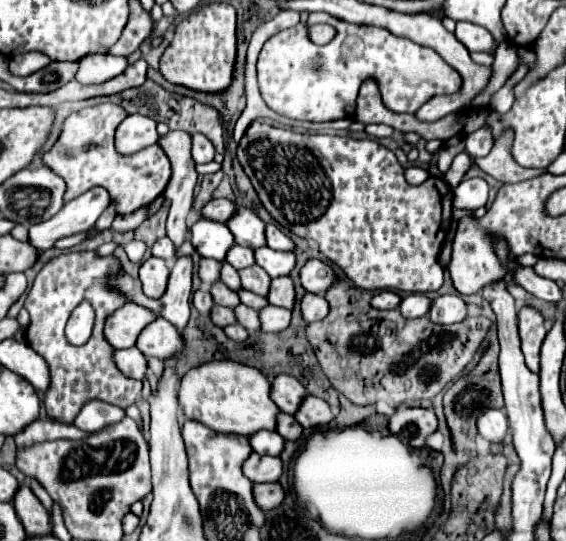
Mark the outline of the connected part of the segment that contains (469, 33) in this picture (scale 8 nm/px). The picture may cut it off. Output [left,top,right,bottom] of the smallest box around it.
[455,22,493,52]

